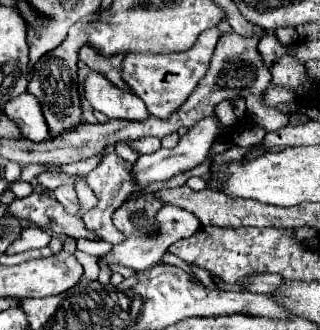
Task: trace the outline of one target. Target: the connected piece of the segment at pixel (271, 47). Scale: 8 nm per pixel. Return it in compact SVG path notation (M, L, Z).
M266 32L266 34L262 36L260 44L258 44L258 50L260 50L262 60L264 60L266 66L270 66L272 60L276 60L276 56L282 56L282 54L284 54L284 48L286 48L286 46L284 46L284 44L276 38L276 34L272 34L272 32Z

